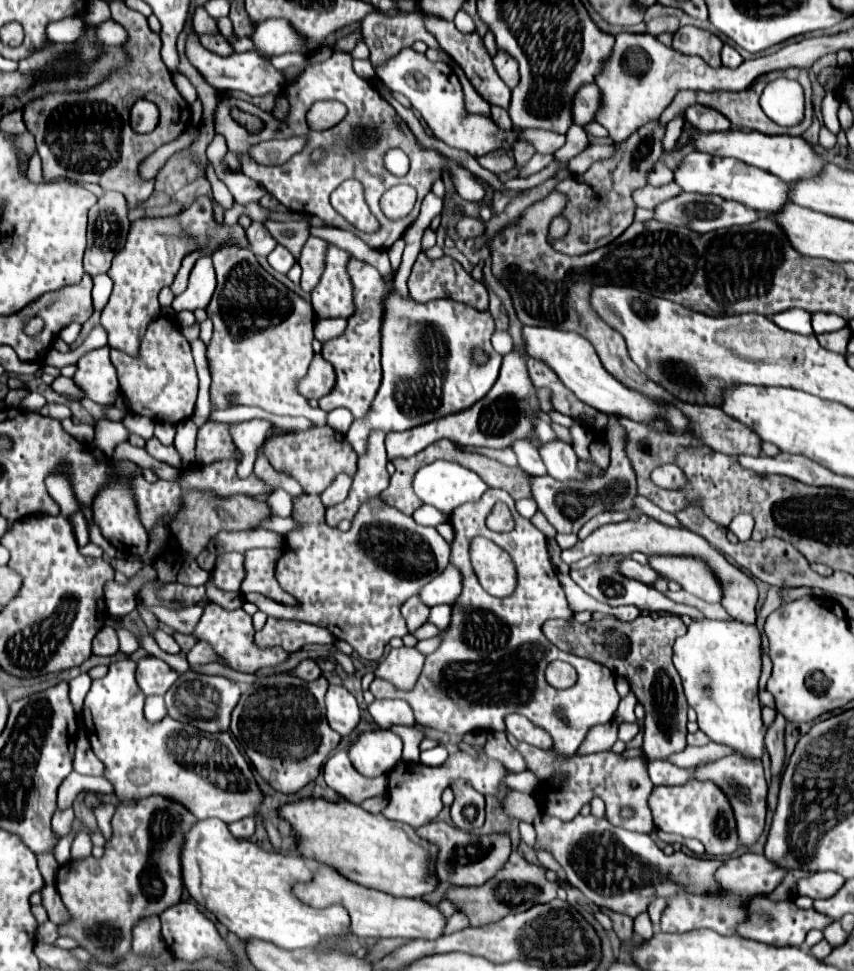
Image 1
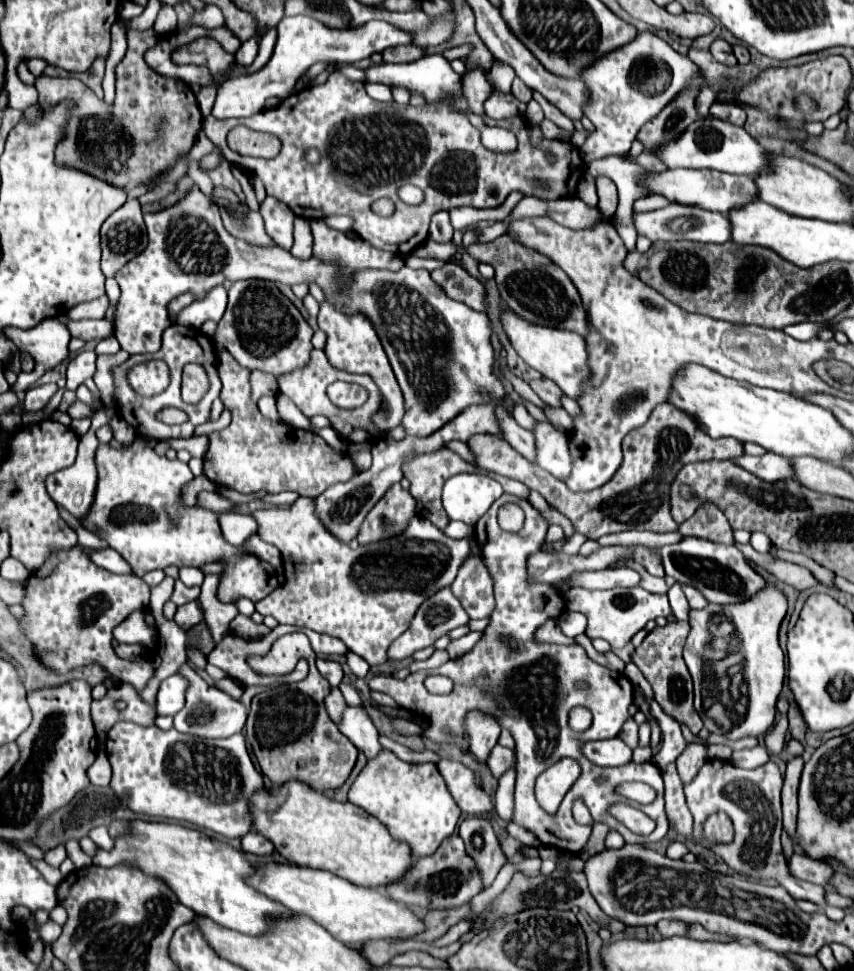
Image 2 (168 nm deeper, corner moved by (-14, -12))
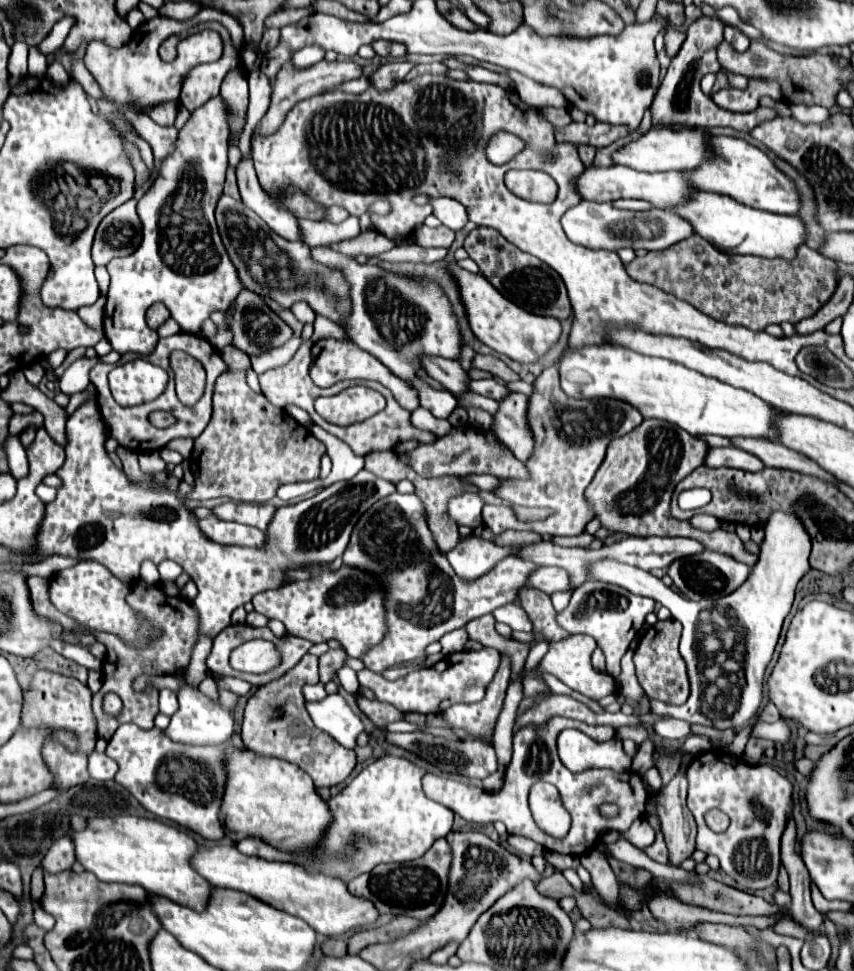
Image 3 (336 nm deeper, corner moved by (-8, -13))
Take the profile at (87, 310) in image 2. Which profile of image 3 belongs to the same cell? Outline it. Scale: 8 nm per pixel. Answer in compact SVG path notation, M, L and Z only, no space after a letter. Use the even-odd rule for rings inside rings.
M100 296L98 302L94 306L86 306L86 308L80 308L78 310L78 316L94 330L102 330L102 318L104 318L104 304L106 304L106 298Z

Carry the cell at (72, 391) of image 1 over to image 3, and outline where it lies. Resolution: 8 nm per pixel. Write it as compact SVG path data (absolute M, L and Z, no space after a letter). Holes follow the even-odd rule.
M98 356L94 358L80 358L80 360L76 360L74 364L70 364L70 368L66 368L64 374L62 374L60 380L58 380L60 390L62 390L64 394L68 394L68 396L84 390L84 388L90 384L88 372L90 372L92 366L97 363L99 363Z

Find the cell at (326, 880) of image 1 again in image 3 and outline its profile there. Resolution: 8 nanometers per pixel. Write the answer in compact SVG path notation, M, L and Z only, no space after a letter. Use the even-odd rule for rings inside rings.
M216 844L216 846L200 846L190 864L210 884L222 888L234 888L262 902L268 902L278 910L284 910L292 916L306 920L320 936L326 938L346 934L354 928L372 924L378 918L378 910L374 908L374 904L370 904L370 900L366 898L352 896L342 880L322 874L308 874L304 868L298 868L292 862L270 862L264 858L246 856L238 852L236 846Z

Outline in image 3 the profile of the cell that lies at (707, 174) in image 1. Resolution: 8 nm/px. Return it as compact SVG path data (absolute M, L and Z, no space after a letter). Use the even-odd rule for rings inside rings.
M588 166L582 174L574 178L576 190L582 196L582 200L592 200L592 202L614 202L618 198L640 198L648 200L656 208L672 208L674 204L682 204L684 198L694 192L684 180L682 172L656 172L656 174L646 174L638 172L626 166Z

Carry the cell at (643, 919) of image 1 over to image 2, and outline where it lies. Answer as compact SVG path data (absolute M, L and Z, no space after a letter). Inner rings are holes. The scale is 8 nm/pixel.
M660 921L656 929L662 935L662 939L668 939L672 935L686 935L686 923L682 921Z

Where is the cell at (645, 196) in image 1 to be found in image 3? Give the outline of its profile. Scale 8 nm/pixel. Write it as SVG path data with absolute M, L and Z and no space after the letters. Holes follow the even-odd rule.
M614 200L612 204L622 210L648 210L648 208L652 208L652 204L646 200Z

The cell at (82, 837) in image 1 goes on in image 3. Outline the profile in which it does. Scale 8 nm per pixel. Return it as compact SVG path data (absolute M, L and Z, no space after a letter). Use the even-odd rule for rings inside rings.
M62 836L58 838L52 848L48 850L42 866L48 870L48 872L62 872L62 870L68 870L72 868L74 864L74 846L70 842L70 838Z

